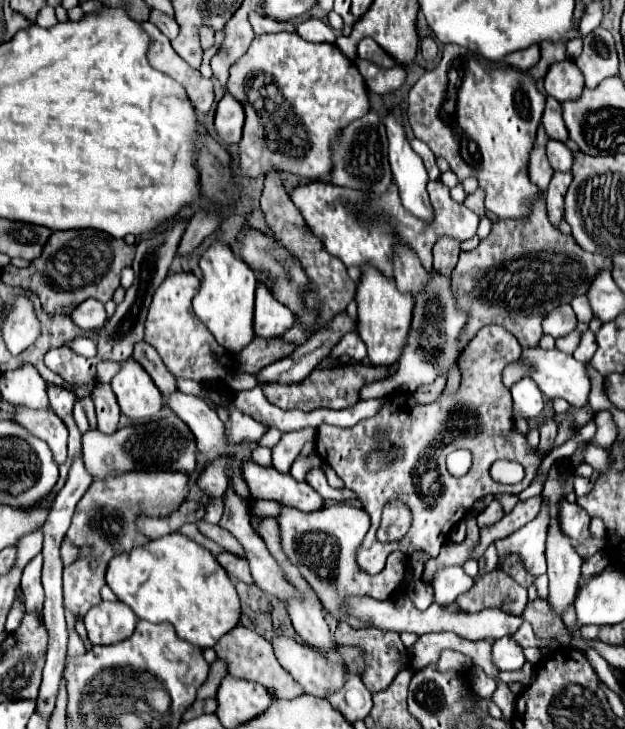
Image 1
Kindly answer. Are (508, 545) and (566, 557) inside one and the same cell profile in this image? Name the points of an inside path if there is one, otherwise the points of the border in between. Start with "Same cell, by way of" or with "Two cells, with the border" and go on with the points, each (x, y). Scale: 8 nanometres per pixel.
Two cells, with the border (542, 494), (546, 496), (548, 500), (551, 501), (552, 514), (552, 524), (550, 524), (548, 535), (546, 538), (545, 557), (548, 567), (546, 573)

